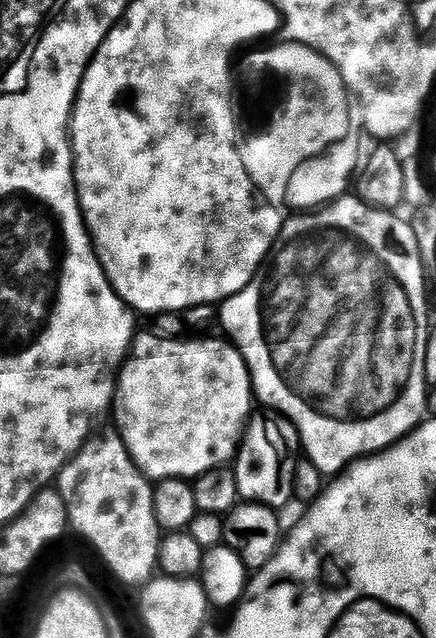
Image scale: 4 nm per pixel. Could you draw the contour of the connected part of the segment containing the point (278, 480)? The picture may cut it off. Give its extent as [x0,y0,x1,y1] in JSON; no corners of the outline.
[234,410,302,510]

